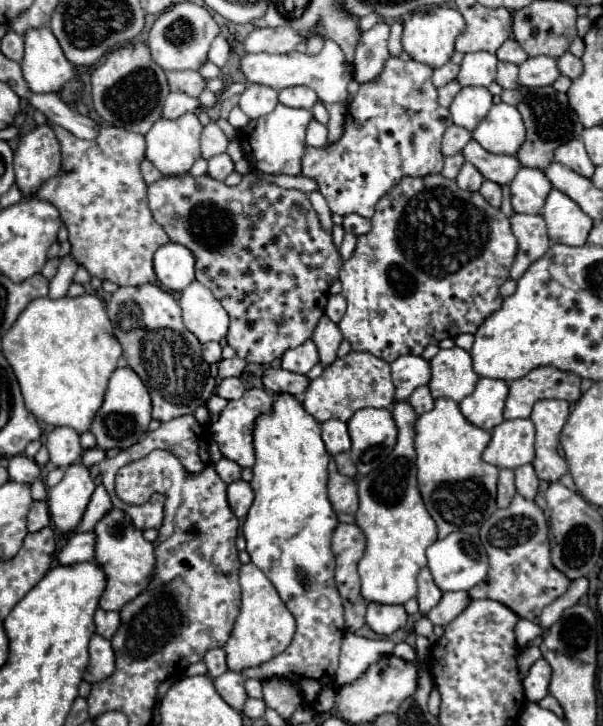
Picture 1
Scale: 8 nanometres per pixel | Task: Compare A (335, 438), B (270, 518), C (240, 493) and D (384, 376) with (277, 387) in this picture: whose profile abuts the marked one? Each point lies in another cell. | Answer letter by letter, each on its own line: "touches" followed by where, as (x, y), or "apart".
A: apart
B: touches (289, 394)
C: apart
D: touches (305, 390)

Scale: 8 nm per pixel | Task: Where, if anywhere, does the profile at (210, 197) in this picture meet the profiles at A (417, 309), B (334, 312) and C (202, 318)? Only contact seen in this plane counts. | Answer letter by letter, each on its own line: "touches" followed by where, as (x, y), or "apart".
A: touches (339, 270)
B: touches (326, 303)
C: touches (219, 301)

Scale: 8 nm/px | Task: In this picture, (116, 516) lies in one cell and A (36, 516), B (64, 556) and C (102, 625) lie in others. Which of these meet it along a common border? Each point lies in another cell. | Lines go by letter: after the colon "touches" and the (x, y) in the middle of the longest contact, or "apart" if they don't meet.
A: apart
B: touches (93, 544)
C: touches (108, 610)

